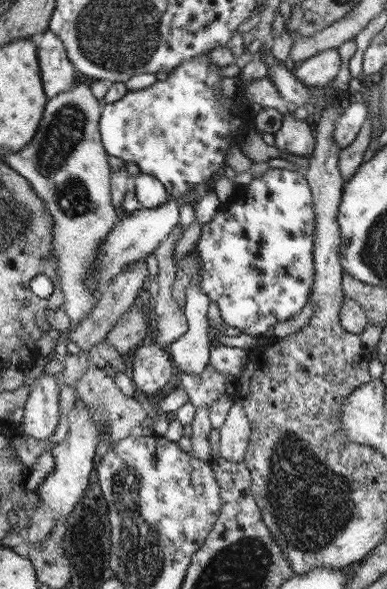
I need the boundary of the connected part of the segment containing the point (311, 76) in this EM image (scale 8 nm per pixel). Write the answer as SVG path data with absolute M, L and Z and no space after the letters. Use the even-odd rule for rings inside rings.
M337 49L324 50L291 67L293 74L309 88L325 88L341 70L341 55Z

